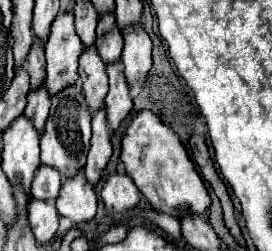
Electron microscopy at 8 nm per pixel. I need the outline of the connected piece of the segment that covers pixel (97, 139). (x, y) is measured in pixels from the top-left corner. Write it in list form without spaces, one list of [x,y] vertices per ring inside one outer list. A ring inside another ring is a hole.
[[[100,107],[92,115],[92,141],[88,151],[88,163],[84,167],[84,173],[92,185],[100,179],[108,159],[112,155],[112,143],[110,143],[110,129],[106,121],[106,107]]]

